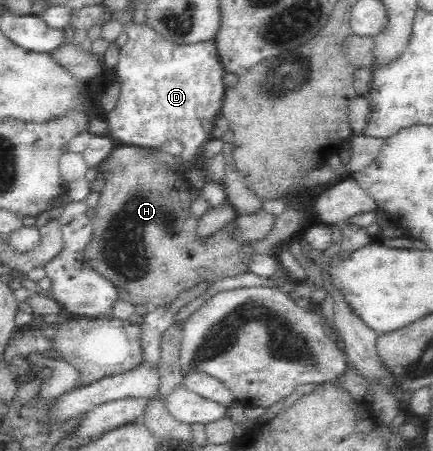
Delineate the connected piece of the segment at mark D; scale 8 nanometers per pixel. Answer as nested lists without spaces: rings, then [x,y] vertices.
[[[125,23],[126,43],[120,47],[116,69],[117,82],[121,84],[115,109],[105,114],[105,121],[114,137],[122,144],[139,146],[141,149],[159,149],[169,139],[179,139],[184,151],[177,159],[190,170],[197,161],[197,155],[211,136],[203,128],[203,121],[213,123],[220,113],[226,85],[223,81],[223,67],[220,65],[214,40],[193,44],[175,44],[163,39],[149,26]]]

